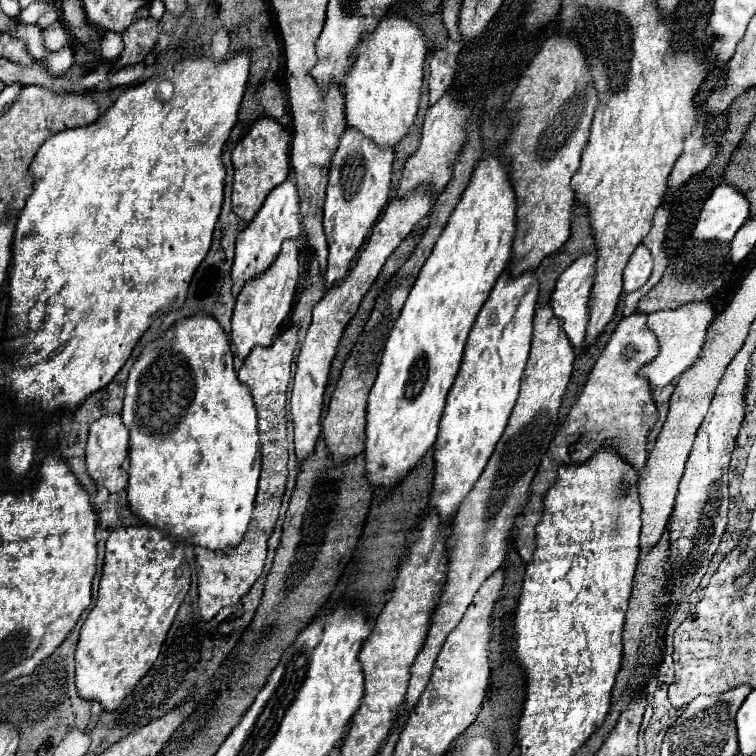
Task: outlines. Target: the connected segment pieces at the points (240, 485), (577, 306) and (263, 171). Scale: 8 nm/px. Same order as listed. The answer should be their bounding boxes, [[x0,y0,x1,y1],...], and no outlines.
[[122,316,260,550],[550,254,596,348],[232,116,290,222]]

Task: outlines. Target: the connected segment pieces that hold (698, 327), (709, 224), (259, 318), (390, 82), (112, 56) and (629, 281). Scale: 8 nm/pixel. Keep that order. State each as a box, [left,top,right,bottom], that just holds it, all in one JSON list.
[[642,300,714,386],[694,184,750,240],[232,240,298,358],[344,16,426,148],[102,32,122,62],[624,244,652,292]]

